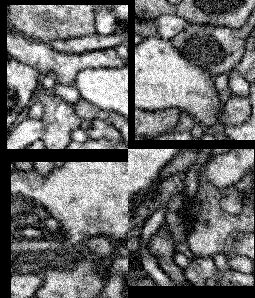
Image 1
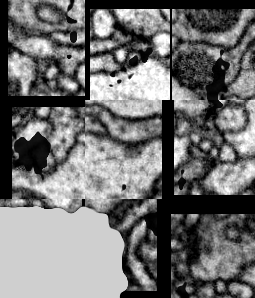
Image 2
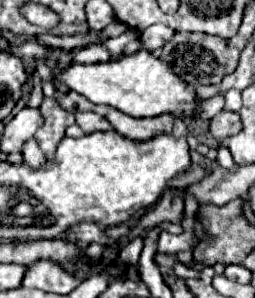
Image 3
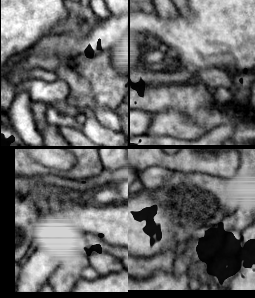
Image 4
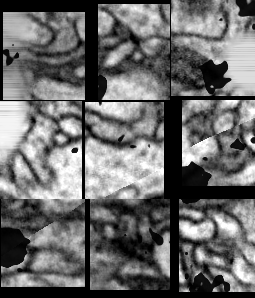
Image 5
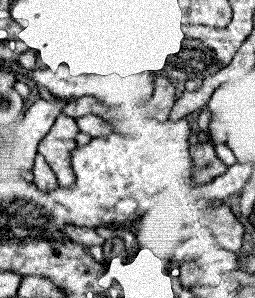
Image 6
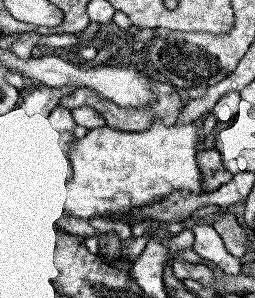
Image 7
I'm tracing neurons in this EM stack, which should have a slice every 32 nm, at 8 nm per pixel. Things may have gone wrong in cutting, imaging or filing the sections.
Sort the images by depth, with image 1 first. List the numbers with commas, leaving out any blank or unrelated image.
1, 2, 3, 4, 5, 6, 7

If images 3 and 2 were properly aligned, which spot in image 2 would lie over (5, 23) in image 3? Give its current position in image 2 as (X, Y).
(13, 20)

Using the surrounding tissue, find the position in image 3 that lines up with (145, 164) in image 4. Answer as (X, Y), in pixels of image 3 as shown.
(145, 23)

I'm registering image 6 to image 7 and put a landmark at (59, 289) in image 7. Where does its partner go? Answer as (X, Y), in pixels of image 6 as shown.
(63, 297)

